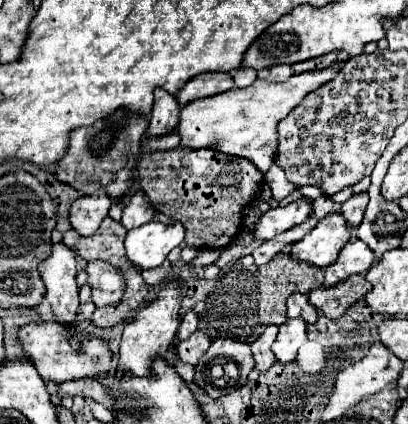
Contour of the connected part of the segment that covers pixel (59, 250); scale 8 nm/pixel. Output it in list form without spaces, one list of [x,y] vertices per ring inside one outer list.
[[[61,241],[53,243],[51,255],[39,263],[39,275],[45,283],[45,299],[51,303],[51,309],[53,309],[53,315],[57,317],[57,321],[65,323],[65,325],[75,325],[75,321],[77,321],[79,289],[75,283],[75,275],[77,275],[75,267],[77,267],[77,251],[67,247]]]

